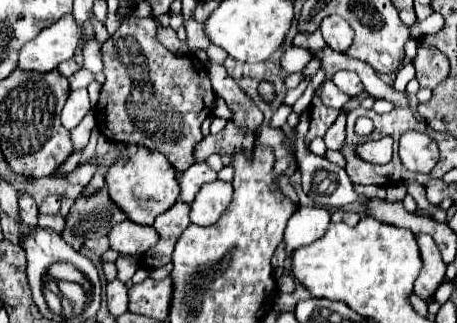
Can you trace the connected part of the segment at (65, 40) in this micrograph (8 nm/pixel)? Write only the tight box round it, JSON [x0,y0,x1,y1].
[17,16,83,72]

